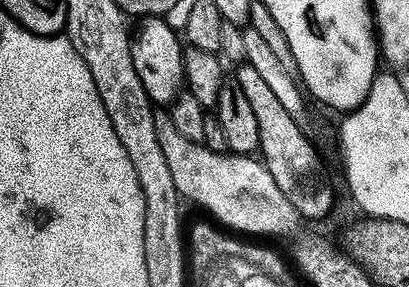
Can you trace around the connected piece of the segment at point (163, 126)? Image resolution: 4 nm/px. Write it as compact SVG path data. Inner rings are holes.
M163 113L157 114L156 127L157 141L165 154L180 199L189 199L205 207L217 224L248 237L264 237L260 235L288 235L302 223L302 216L290 203L286 193L278 189L274 177L270 177L267 167L259 158L234 155L228 151L211 151L203 142L196 140L195 143L187 139L180 132L179 125Z

